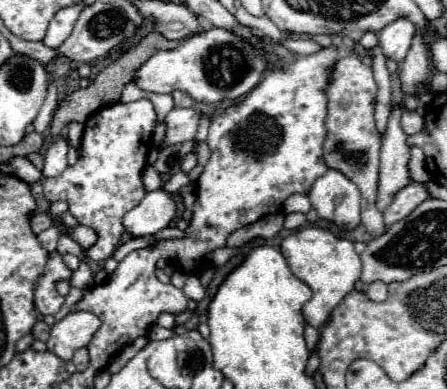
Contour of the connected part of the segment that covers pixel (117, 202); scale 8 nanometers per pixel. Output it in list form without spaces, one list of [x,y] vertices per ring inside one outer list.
[[[139,99],[133,103],[115,103],[95,111],[83,131],[83,153],[73,167],[61,175],[43,179],[43,195],[47,201],[67,201],[69,213],[77,217],[79,225],[93,227],[99,233],[97,243],[87,251],[91,259],[107,259],[123,237],[123,215],[135,207],[143,195],[141,171],[147,165],[147,151],[151,147],[151,133],[155,123],[153,103]]]

